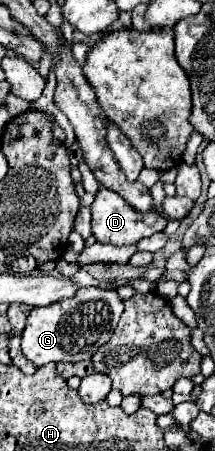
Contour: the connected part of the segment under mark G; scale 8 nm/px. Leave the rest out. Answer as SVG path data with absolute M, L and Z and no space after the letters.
M82 288L74 298L50 304L46 308L34 308L26 320L22 332L22 352L36 366L48 362L80 362L90 360L100 346L104 346L122 316L124 304L114 290Z

